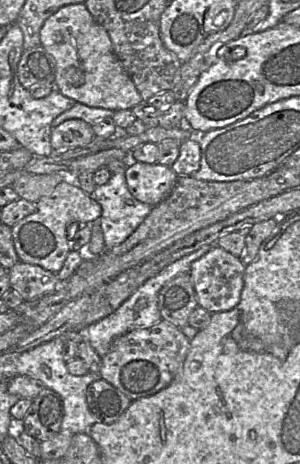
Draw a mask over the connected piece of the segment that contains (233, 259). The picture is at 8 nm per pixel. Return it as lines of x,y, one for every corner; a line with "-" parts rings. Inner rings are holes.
214,246
201,258
191,264
192,278
198,305
210,313
228,311
238,305
244,286
246,265
241,259
219,246

